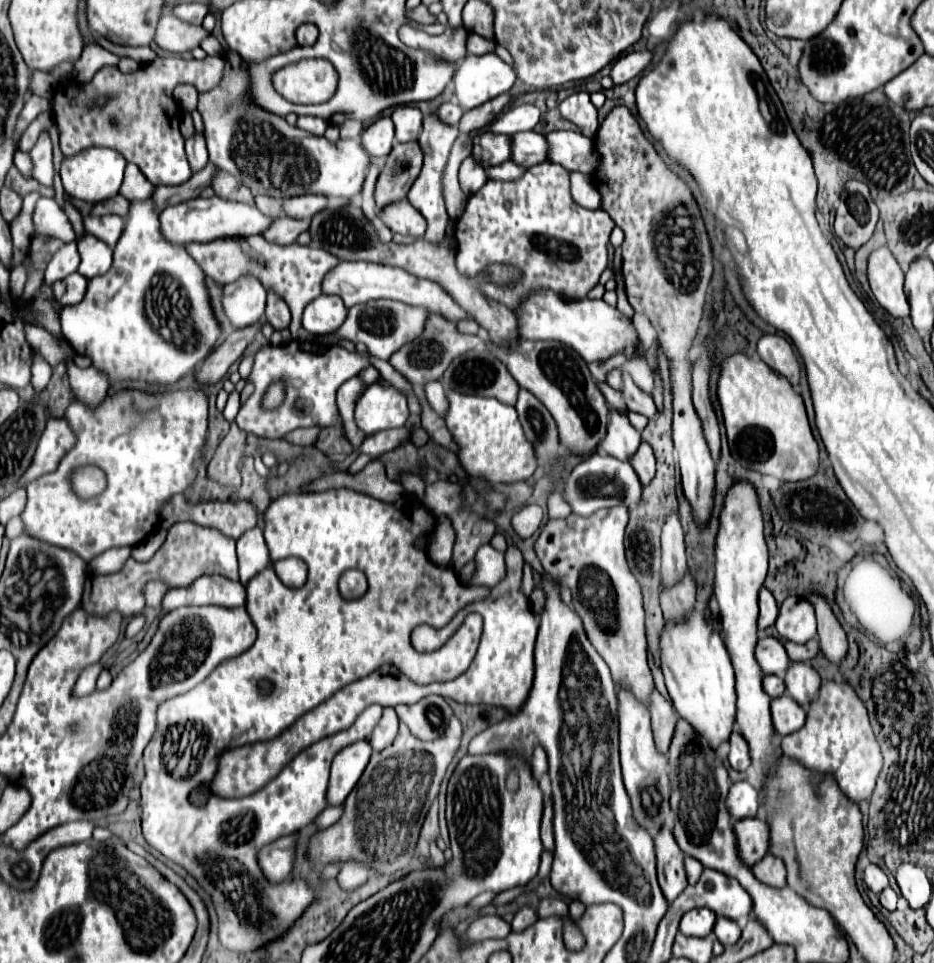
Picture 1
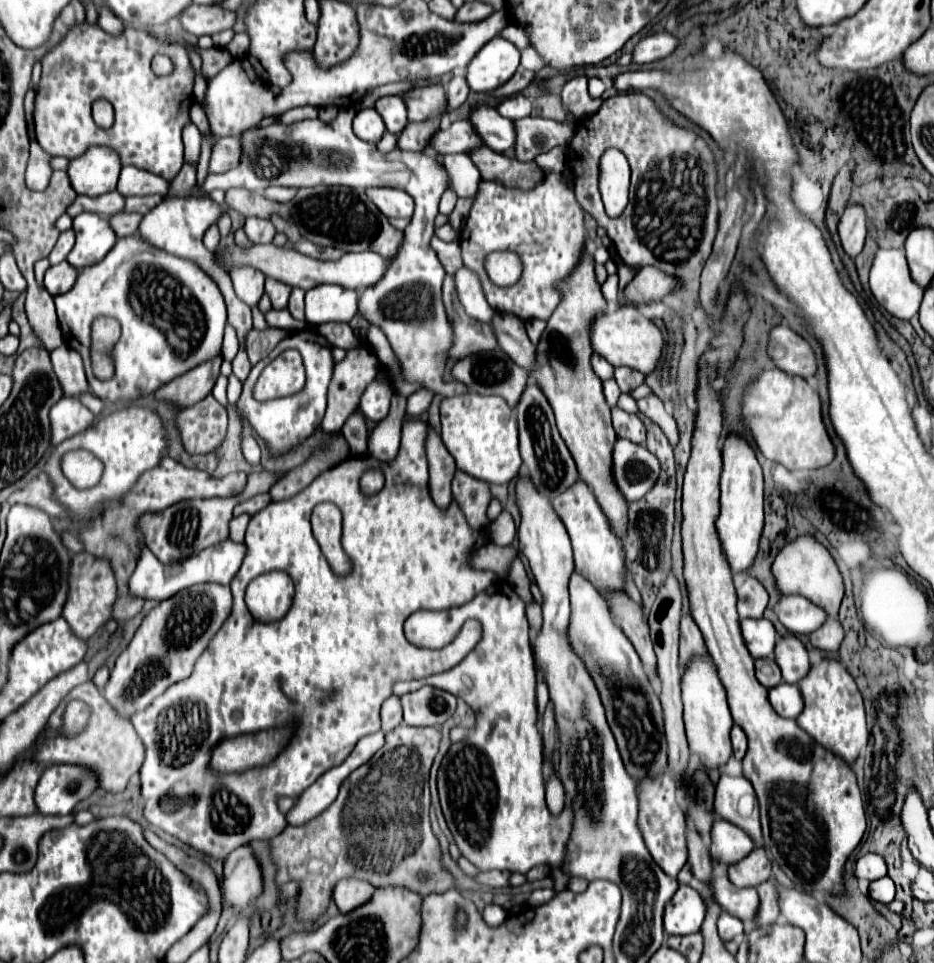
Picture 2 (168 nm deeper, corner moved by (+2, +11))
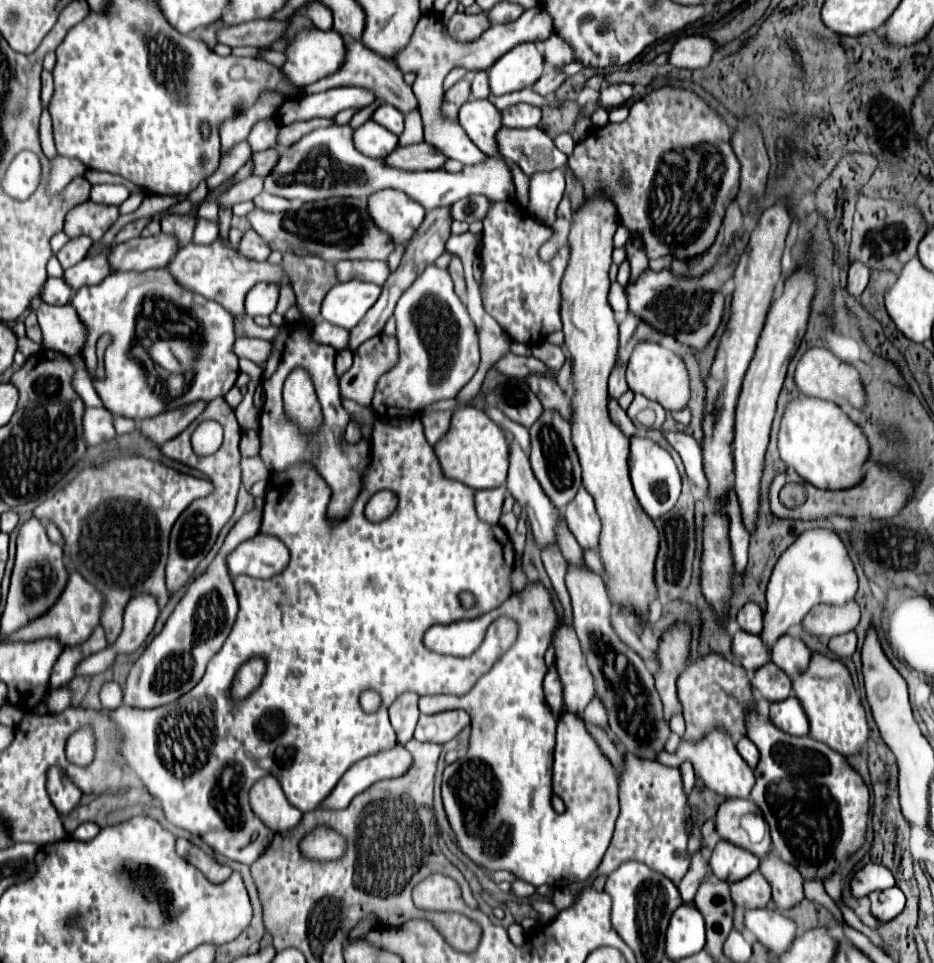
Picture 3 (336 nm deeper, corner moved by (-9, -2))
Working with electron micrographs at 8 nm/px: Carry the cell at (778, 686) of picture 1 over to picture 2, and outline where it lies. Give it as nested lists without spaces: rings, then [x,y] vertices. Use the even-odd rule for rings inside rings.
[[[771,657],[755,659],[755,675],[757,675],[759,683],[763,683],[763,687],[767,687],[767,689],[781,683],[781,671]]]

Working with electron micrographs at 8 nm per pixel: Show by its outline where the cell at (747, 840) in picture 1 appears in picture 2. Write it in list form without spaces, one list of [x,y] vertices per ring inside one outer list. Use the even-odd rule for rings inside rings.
[[[717,819],[711,829],[711,857],[713,861],[733,865],[747,857],[753,851],[751,839],[747,839],[745,831],[739,831],[739,827]]]

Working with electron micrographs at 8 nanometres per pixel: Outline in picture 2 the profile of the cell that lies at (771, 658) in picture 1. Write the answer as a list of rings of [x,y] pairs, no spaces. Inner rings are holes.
[[[761,617],[761,619],[741,619],[739,627],[741,627],[743,641],[747,645],[747,651],[751,653],[753,659],[773,655],[773,647],[777,643],[777,631],[771,625],[771,621],[767,621],[765,617]]]

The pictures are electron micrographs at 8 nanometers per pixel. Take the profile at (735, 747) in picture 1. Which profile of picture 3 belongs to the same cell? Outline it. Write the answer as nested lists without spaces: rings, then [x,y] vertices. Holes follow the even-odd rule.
[[[742,736],[742,738],[738,740],[738,752],[740,752],[740,756],[748,762],[750,768],[754,768],[754,766],[758,764],[758,748],[756,748],[746,736]]]

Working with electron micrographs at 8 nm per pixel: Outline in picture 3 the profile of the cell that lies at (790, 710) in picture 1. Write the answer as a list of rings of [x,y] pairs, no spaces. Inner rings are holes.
[[[788,696],[782,702],[770,704],[770,720],[778,724],[784,732],[792,736],[806,736],[808,734],[808,718],[804,714],[804,708],[796,696]]]

